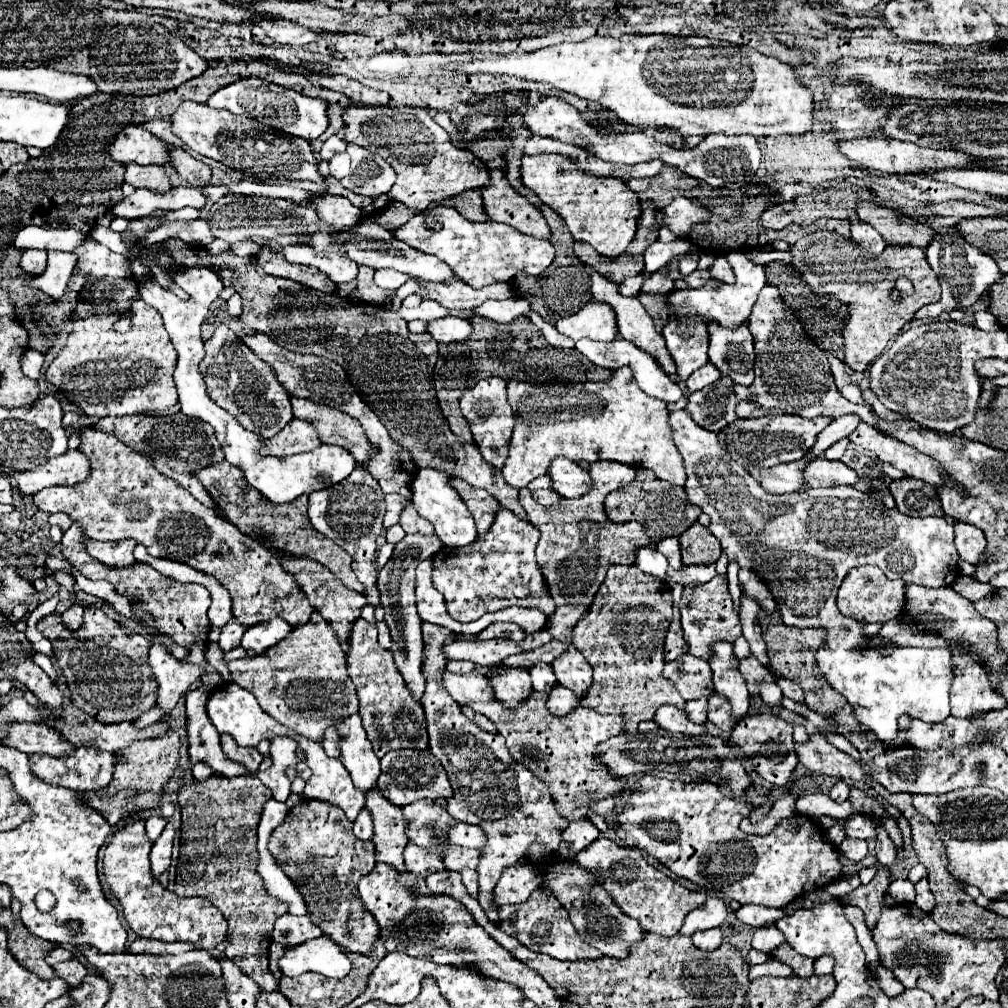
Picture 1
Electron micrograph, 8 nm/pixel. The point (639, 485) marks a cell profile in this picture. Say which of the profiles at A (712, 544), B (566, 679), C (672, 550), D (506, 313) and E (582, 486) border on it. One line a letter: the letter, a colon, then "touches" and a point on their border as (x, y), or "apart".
A: touches (687, 529)
B: touches (627, 521)
C: touches (666, 538)
D: apart
E: apart

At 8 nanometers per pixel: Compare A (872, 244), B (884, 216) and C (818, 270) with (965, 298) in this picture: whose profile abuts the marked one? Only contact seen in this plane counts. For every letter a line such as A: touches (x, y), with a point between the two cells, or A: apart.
A: apart
B: touches (930, 242)
C: touches (932, 268)

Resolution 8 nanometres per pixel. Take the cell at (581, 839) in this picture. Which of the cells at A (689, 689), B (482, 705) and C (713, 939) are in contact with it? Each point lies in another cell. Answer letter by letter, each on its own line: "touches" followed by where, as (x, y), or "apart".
A: apart
B: touches (578, 820)
C: apart

